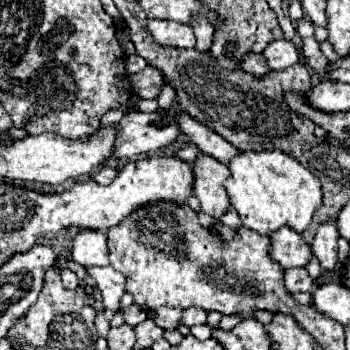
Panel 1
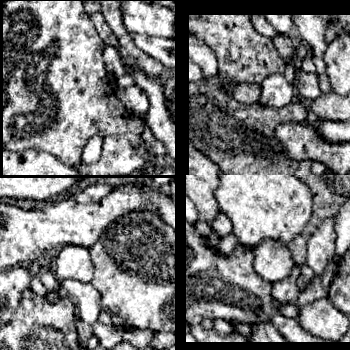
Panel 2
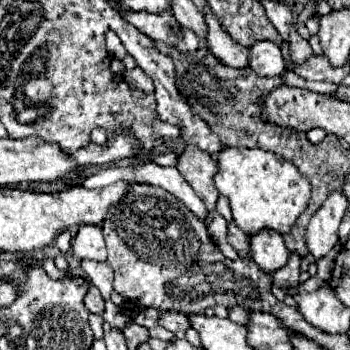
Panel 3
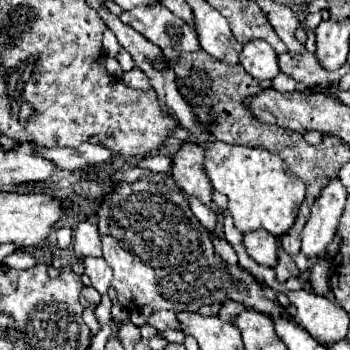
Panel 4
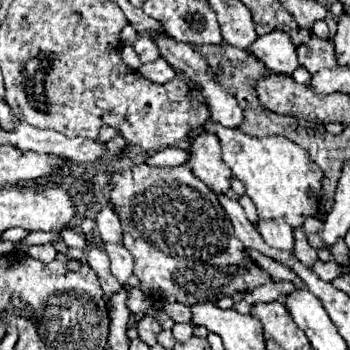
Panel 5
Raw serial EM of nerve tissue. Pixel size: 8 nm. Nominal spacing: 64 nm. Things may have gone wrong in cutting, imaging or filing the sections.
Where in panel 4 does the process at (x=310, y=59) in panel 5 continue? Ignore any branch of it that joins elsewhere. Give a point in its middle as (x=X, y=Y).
(x=304, y=67)

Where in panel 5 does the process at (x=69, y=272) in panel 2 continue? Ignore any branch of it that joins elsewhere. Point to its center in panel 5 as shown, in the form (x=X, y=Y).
(x=109, y=224)

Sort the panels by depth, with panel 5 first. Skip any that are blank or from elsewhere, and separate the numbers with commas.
5, 4, 3, 2, 1

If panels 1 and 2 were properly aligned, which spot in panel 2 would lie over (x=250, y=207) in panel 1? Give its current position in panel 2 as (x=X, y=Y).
(x=246, y=218)

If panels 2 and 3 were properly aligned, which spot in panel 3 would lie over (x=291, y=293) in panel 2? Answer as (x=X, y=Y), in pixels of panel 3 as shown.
(x=297, y=281)

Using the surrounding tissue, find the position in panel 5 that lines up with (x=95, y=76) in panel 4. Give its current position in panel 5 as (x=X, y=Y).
(x=118, y=67)

